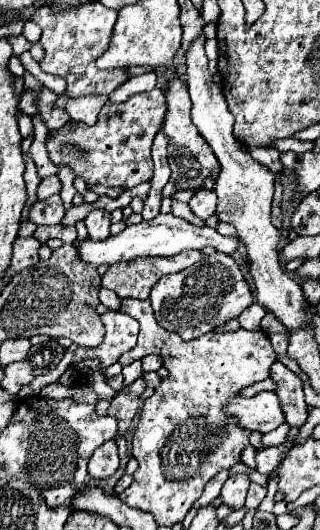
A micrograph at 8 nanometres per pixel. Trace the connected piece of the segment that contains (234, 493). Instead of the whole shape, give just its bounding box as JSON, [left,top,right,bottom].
[221,473,249,509]

